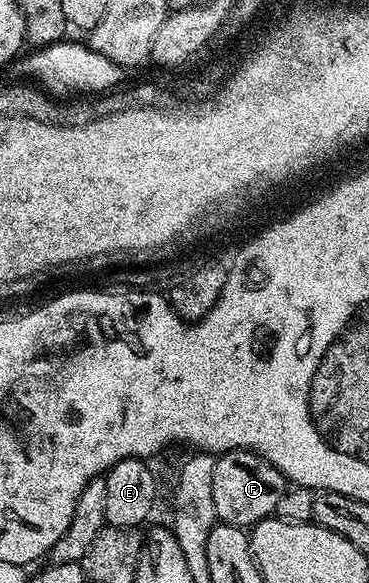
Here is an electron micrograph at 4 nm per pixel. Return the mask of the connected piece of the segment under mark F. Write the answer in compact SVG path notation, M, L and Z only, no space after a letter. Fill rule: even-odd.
M229 450L215 459L213 468L213 508L219 522L250 528L262 518L272 517L277 500L289 489L287 477L252 450Z

